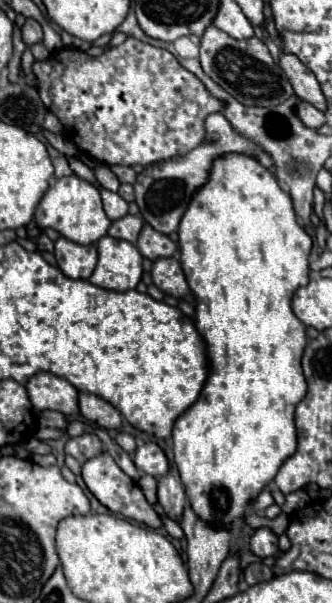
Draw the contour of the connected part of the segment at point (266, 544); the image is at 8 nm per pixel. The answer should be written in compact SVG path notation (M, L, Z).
M260 528L250 538L250 550L258 558L268 558L268 556L272 556L272 554L278 552L278 538L272 534L272 530Z

